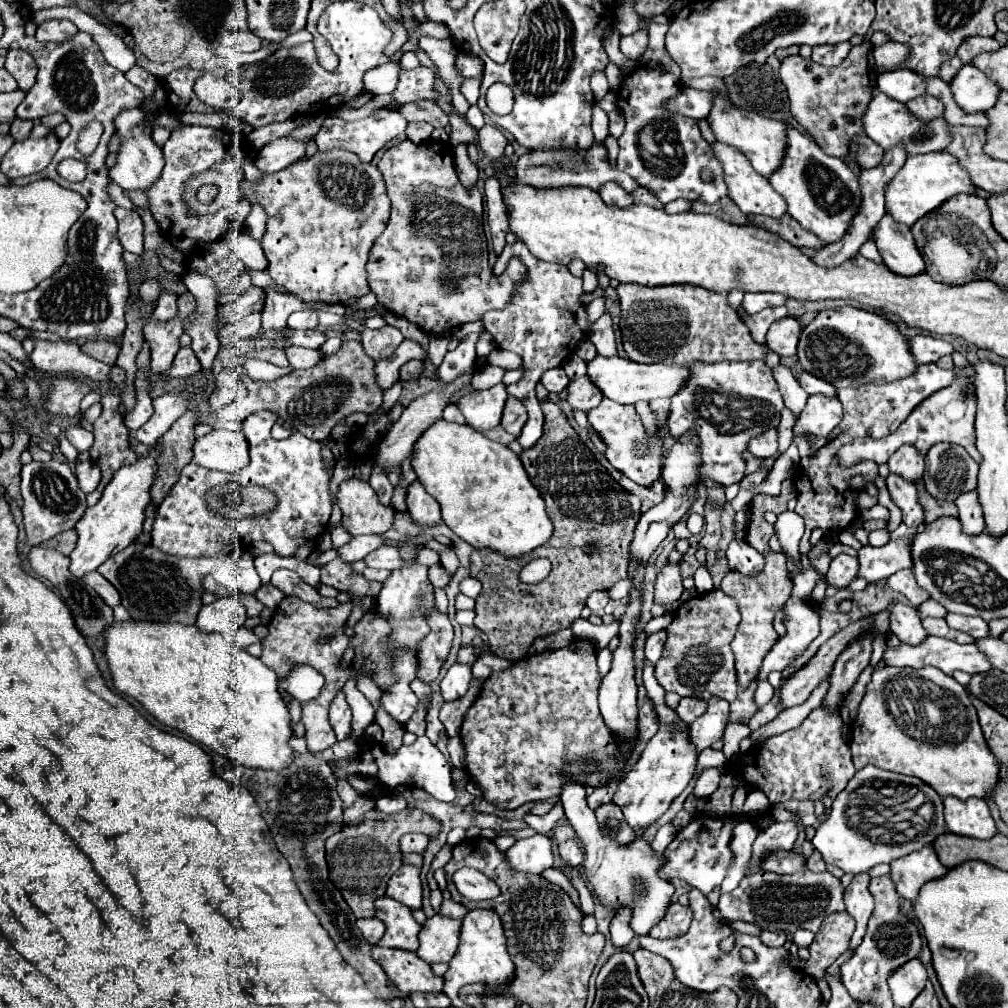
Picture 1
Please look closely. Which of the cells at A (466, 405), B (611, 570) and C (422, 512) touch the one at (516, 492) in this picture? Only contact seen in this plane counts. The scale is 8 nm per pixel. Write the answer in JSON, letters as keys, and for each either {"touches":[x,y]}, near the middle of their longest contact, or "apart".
{"A":{"touches":[474,428]},"B":{"touches":[546,513]},"C":{"touches":[432,495]}}

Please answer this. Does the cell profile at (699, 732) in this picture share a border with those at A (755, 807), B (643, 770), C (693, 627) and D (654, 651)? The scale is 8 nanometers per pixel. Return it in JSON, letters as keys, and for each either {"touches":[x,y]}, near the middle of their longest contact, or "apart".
{"A":"apart","B":{"touches":[691,741]},"C":{"touches":[720,697]},"D":"apart"}

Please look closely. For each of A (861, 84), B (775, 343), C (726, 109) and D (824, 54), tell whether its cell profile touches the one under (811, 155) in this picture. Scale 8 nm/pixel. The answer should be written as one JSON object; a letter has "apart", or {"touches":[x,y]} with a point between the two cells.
{"A":{"touches":[821,147]},"B":"apart","C":{"touches":[783,151]},"D":"apart"}

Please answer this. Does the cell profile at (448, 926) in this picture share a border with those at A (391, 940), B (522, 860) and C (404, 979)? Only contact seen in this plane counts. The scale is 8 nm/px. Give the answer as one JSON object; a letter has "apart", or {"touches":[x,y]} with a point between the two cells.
{"A":{"touches":[418,938]},"B":"apart","C":{"touches":[422,959]}}

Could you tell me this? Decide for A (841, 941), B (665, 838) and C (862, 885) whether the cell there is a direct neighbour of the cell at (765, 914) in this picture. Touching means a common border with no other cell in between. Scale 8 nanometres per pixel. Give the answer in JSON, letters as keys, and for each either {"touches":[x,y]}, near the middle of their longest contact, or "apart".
{"A":{"touches":[826,916]},"B":"apart","C":{"touches":[843,899]}}

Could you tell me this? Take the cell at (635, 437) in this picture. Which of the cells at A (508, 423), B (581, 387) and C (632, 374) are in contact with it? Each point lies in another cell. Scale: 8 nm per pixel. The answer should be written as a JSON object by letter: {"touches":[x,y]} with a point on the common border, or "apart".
{"A":"apart","B":{"touches":[596,406]},"C":{"touches":[617,401]}}

